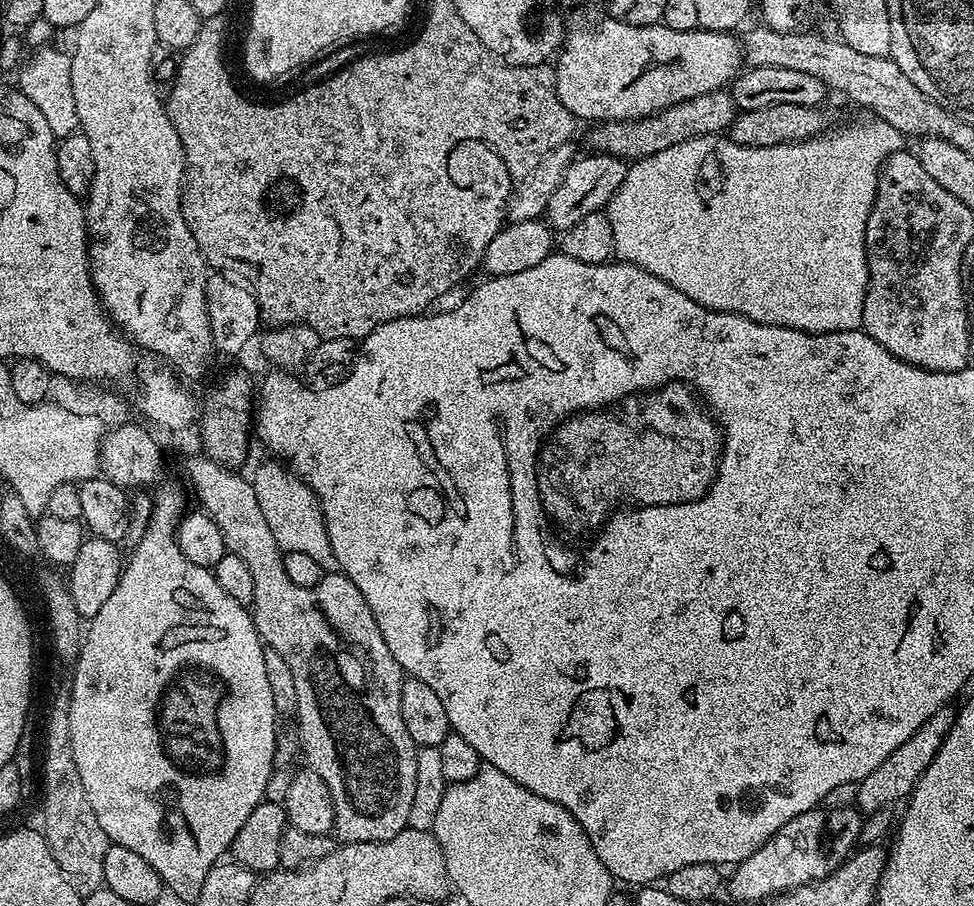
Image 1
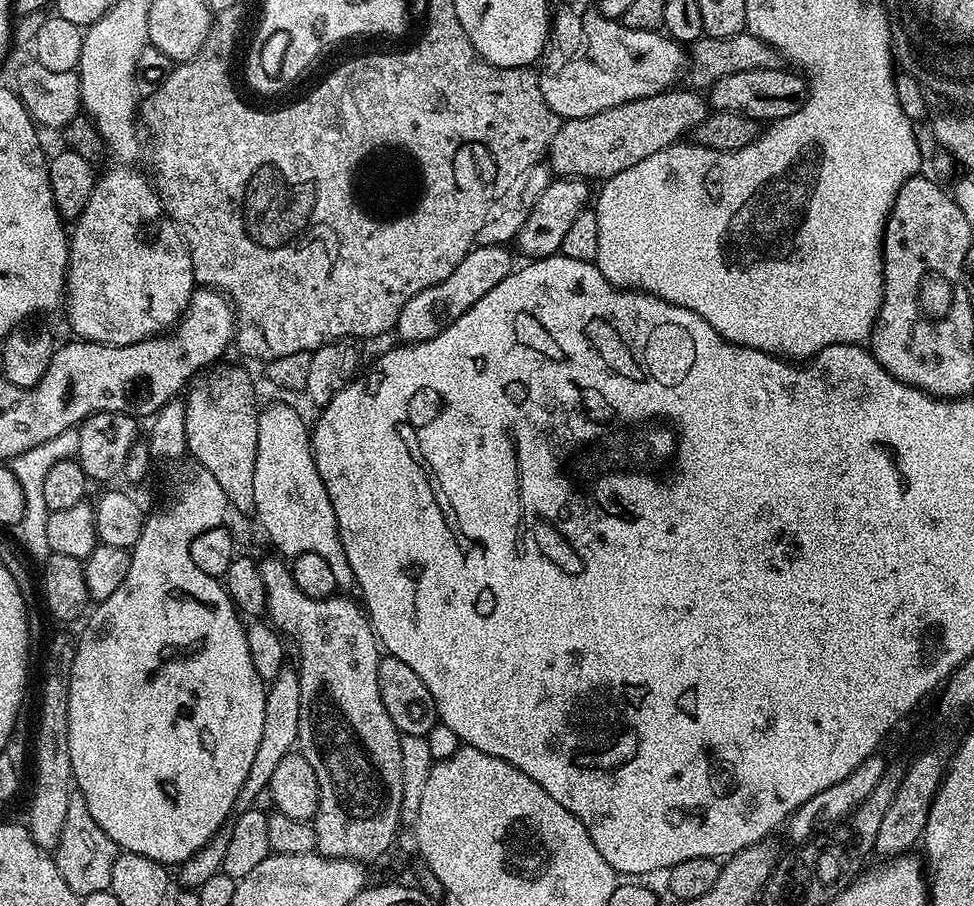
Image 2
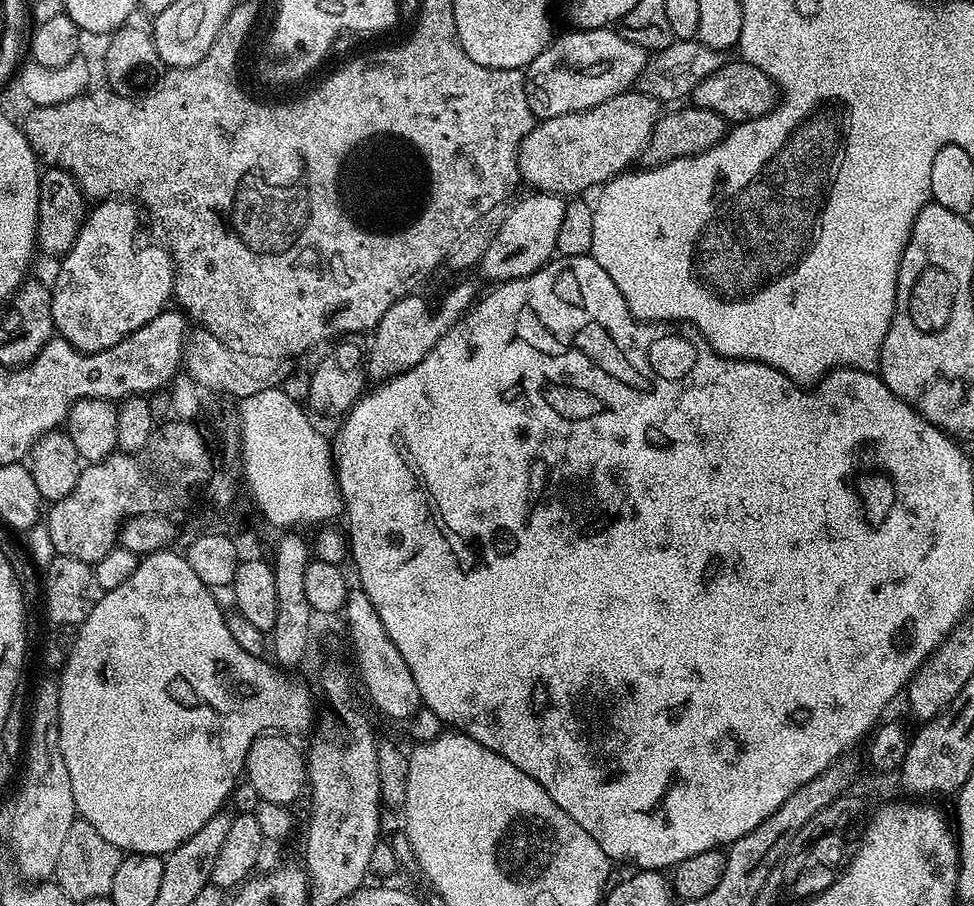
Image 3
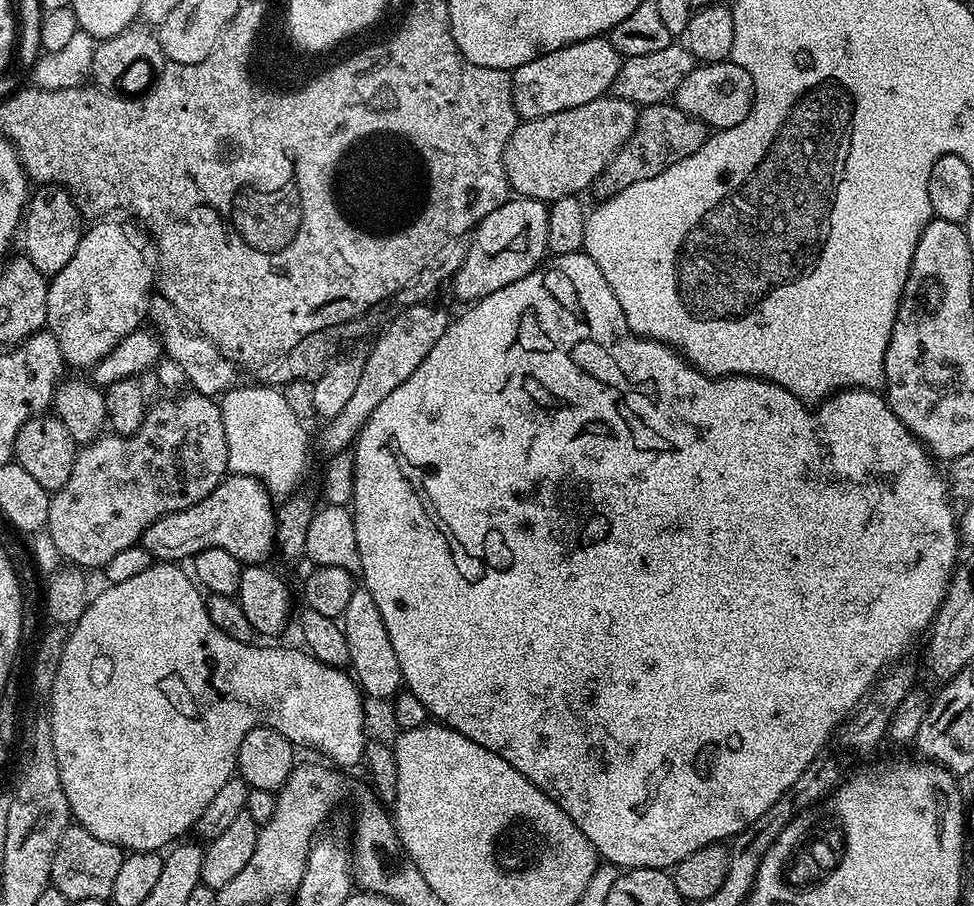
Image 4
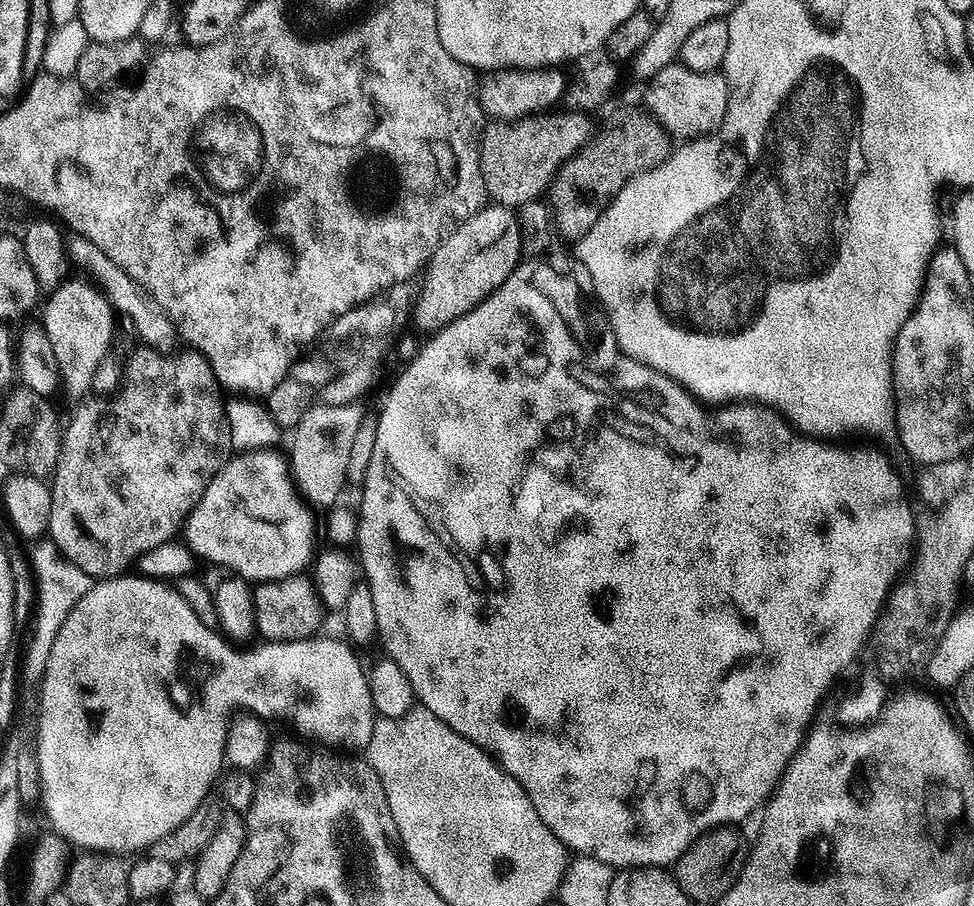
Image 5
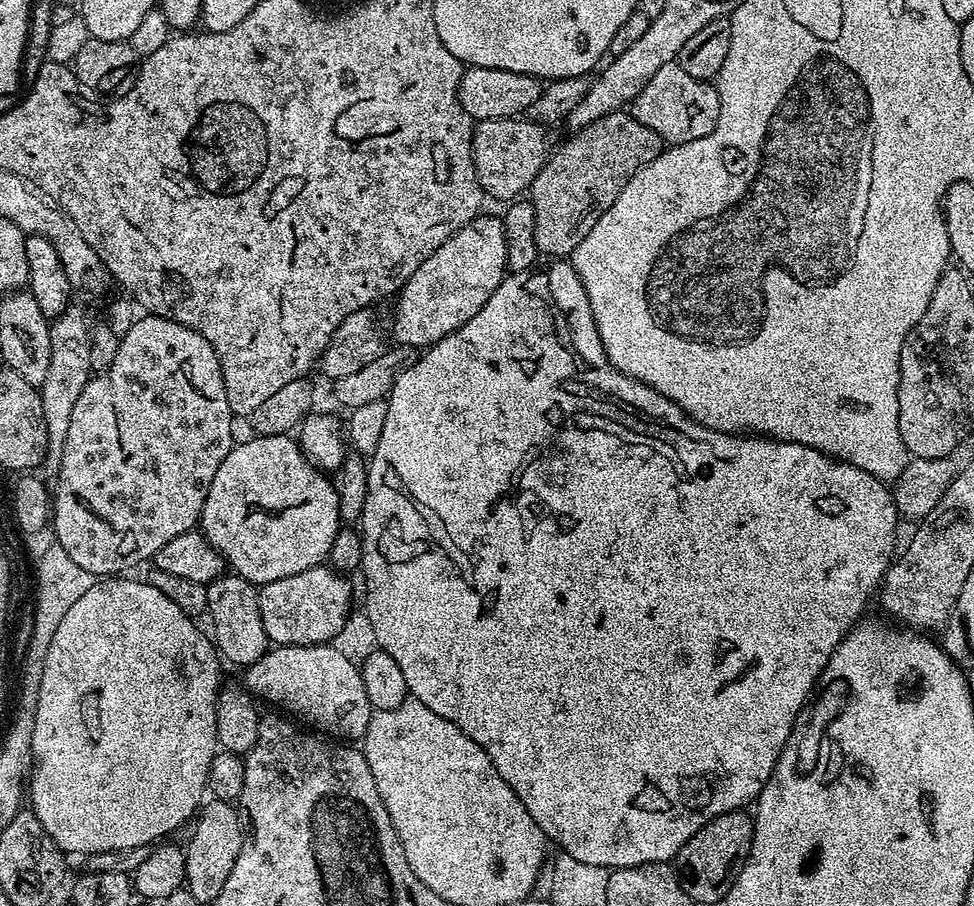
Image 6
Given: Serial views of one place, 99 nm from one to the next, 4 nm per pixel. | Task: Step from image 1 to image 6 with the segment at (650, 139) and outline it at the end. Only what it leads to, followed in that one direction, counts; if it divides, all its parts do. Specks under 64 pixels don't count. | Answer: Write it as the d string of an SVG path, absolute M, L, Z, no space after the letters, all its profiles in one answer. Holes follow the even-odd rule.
M490 118L475 121L472 130L472 161L480 189L489 197L512 202L529 191L553 151L549 129L527 118Z

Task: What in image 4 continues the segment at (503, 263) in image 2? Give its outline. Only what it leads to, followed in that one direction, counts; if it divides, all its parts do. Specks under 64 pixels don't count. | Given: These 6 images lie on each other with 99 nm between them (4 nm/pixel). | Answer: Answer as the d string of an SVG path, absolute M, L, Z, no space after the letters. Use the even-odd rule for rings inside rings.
M425 302L401 307L397 311L397 316L377 334L372 349L364 356L362 379L354 389L353 396L347 400L346 406L335 418L323 425L324 429L320 432L322 451L328 452L327 454L343 453L347 449L344 447L347 444L349 447L355 441L362 426L368 421L368 416L386 399L386 394L402 386L402 382L406 382L406 378L410 378L410 374L414 374L414 370L422 366L426 354L434 350L434 342L442 338L450 323L450 316L447 316L442 309L431 306L431 303Z

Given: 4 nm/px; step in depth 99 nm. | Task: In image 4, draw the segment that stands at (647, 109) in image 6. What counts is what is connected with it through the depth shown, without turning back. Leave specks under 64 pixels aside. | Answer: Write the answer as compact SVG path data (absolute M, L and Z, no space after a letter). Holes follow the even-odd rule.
M731 59L720 60L716 64L701 63L692 69L682 84L678 86L674 103L686 114L707 124L709 129L719 130L738 126L746 114L752 109L752 97L756 95L750 74L742 70L742 66L733 64Z

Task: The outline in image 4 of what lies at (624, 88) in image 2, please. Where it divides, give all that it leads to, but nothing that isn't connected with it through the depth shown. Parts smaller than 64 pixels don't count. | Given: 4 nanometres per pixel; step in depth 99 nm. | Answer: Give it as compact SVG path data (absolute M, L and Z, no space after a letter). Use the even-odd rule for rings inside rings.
M607 38L575 40L573 44L566 44L563 48L556 48L553 52L534 57L512 72L512 101L516 107L517 117L537 120L543 116L558 114L562 110L570 110L574 106L586 106L586 102L594 102L611 89L621 63L620 53L614 50Z

